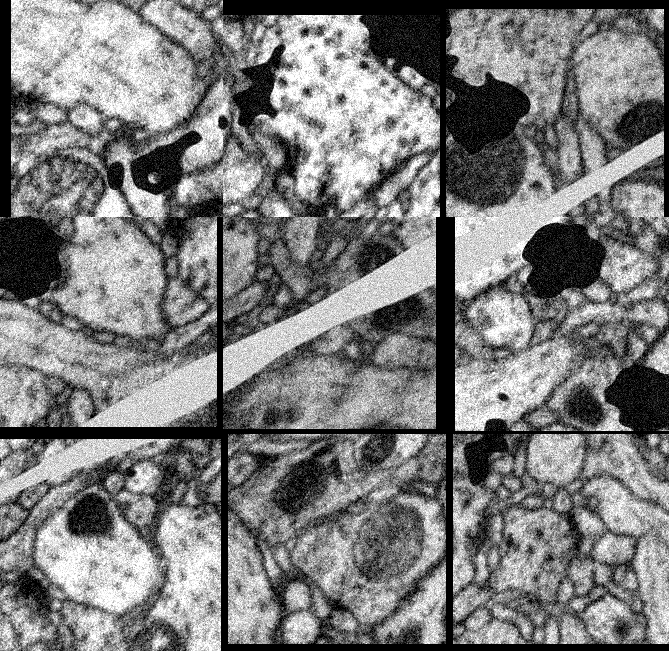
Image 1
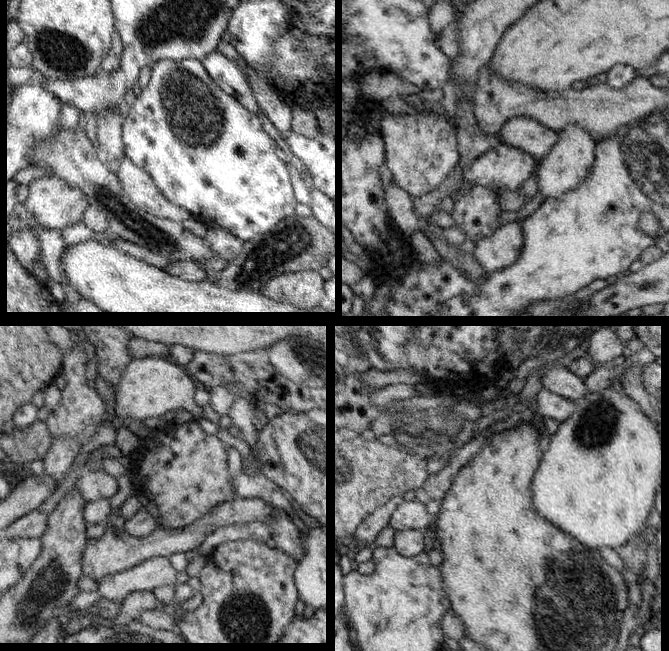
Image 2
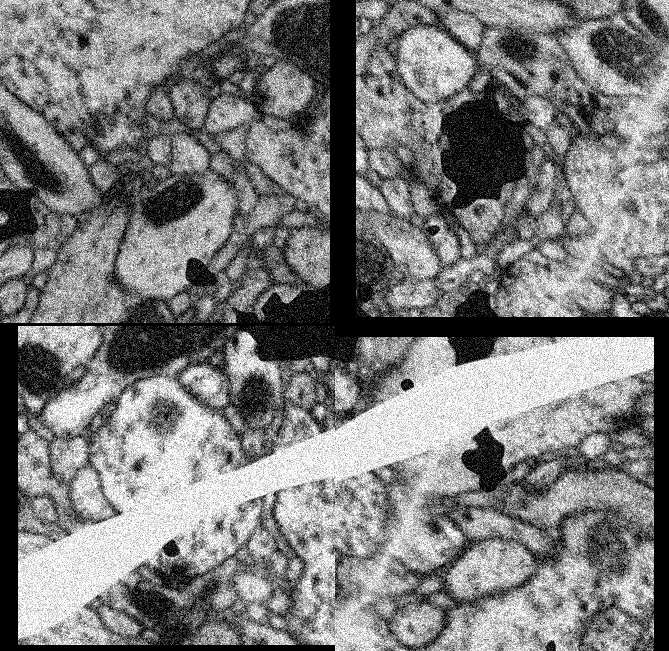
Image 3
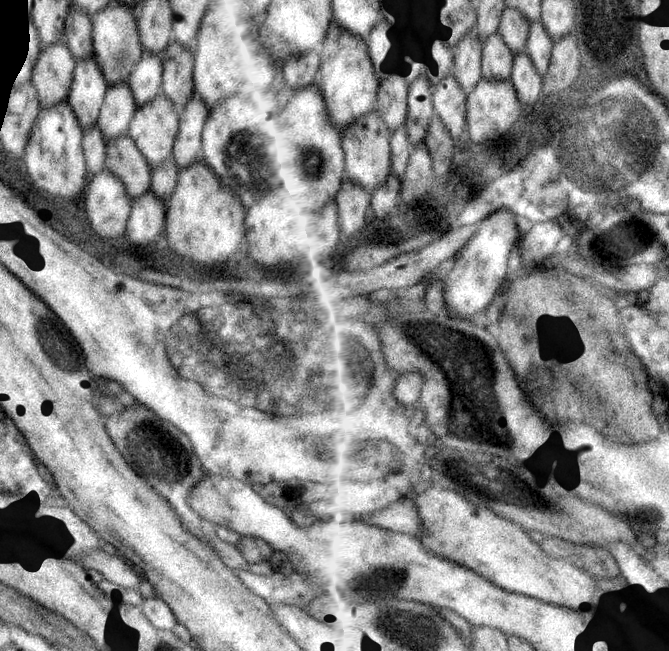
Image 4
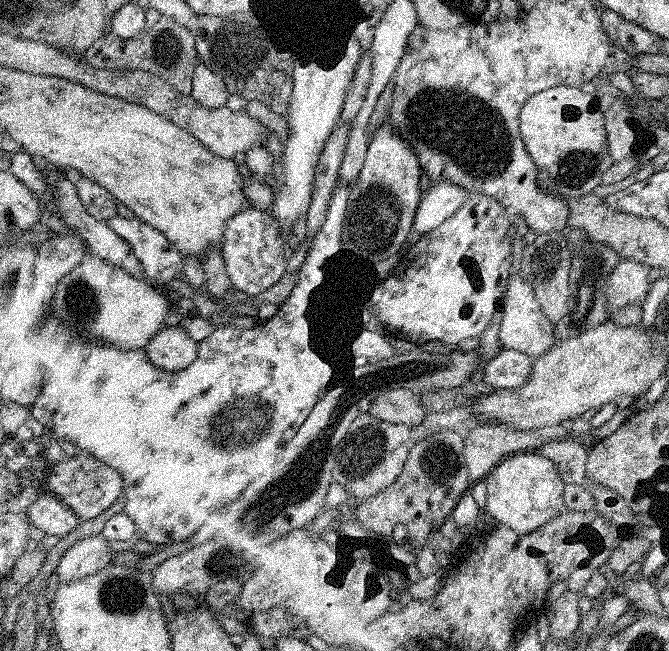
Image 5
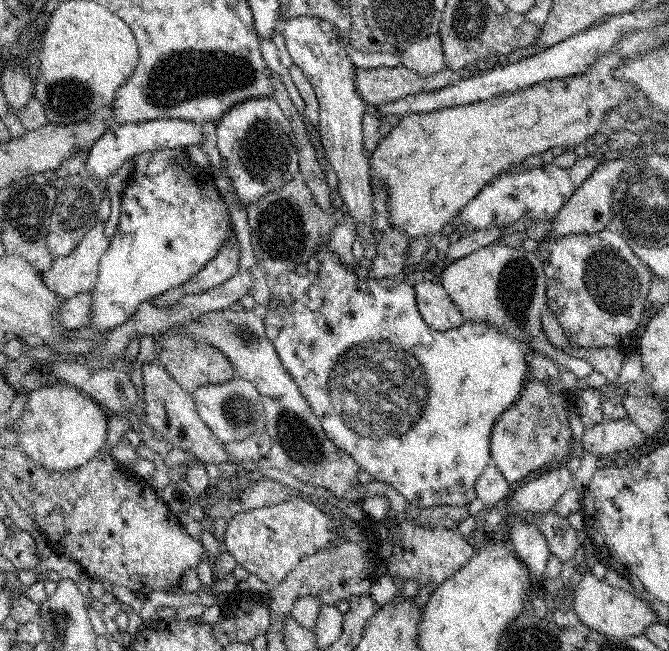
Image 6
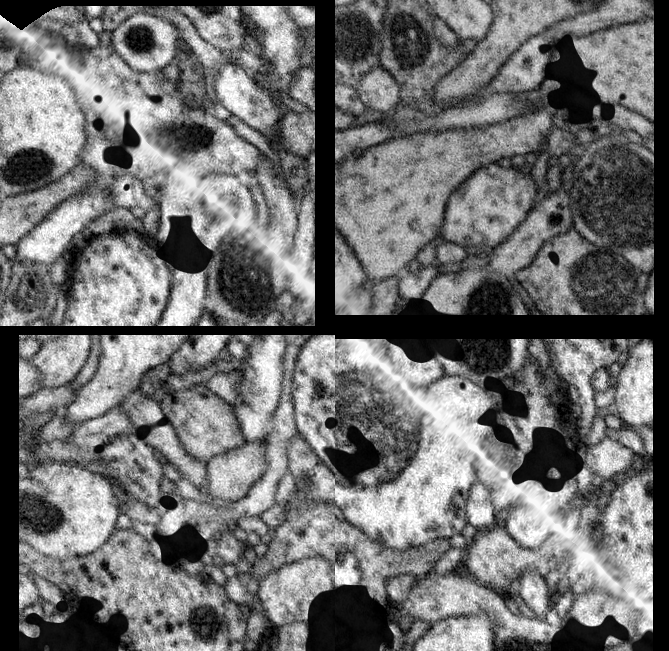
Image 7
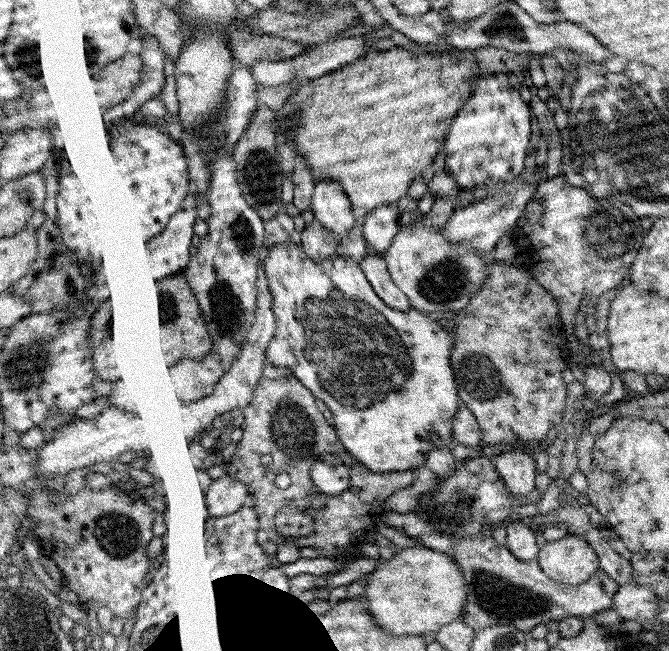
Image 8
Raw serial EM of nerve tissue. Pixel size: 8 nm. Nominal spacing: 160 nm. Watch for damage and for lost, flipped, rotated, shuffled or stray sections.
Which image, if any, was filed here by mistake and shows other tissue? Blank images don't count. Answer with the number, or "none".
4

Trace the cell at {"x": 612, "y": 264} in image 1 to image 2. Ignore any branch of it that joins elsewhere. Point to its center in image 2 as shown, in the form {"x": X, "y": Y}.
{"x": 49, "y": 201}

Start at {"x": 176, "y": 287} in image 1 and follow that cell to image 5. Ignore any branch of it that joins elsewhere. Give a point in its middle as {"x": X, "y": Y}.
{"x": 173, "y": 349}

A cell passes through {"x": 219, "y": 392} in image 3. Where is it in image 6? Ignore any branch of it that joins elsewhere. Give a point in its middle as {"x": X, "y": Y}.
{"x": 120, "y": 143}

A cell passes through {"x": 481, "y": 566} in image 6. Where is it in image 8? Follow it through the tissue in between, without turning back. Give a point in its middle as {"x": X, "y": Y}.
{"x": 422, "y": 589}

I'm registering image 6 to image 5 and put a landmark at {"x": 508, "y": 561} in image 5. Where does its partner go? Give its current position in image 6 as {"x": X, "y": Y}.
{"x": 90, "y": 490}

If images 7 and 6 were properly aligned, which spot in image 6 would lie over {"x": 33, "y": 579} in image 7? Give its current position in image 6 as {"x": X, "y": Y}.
{"x": 3, "y": 498}

